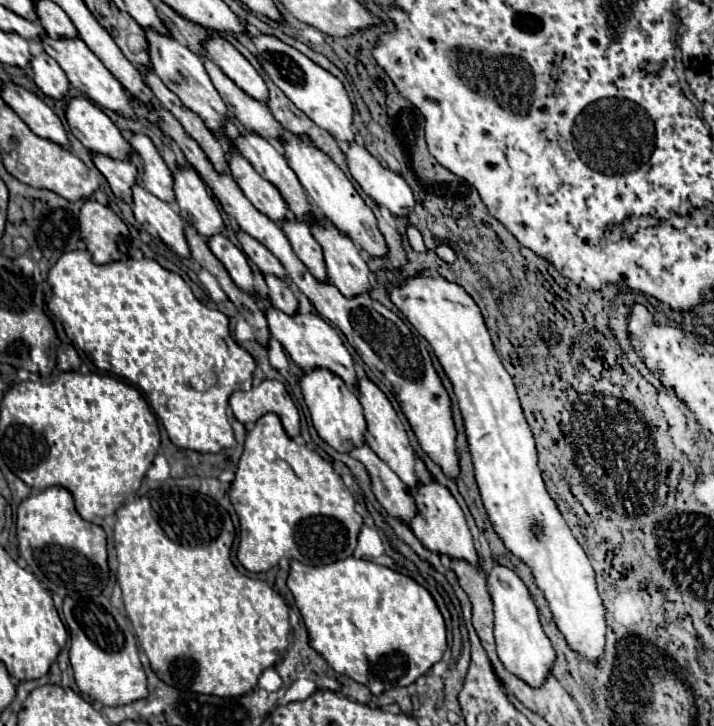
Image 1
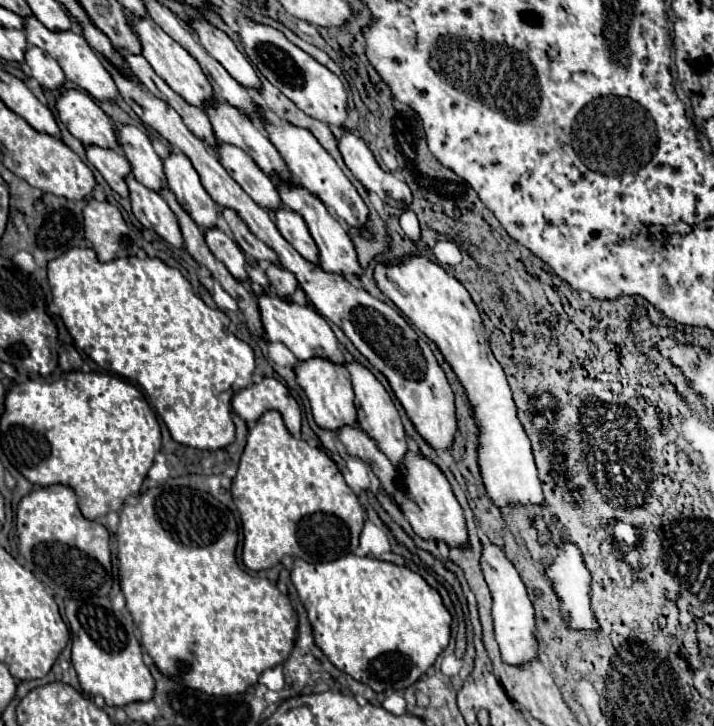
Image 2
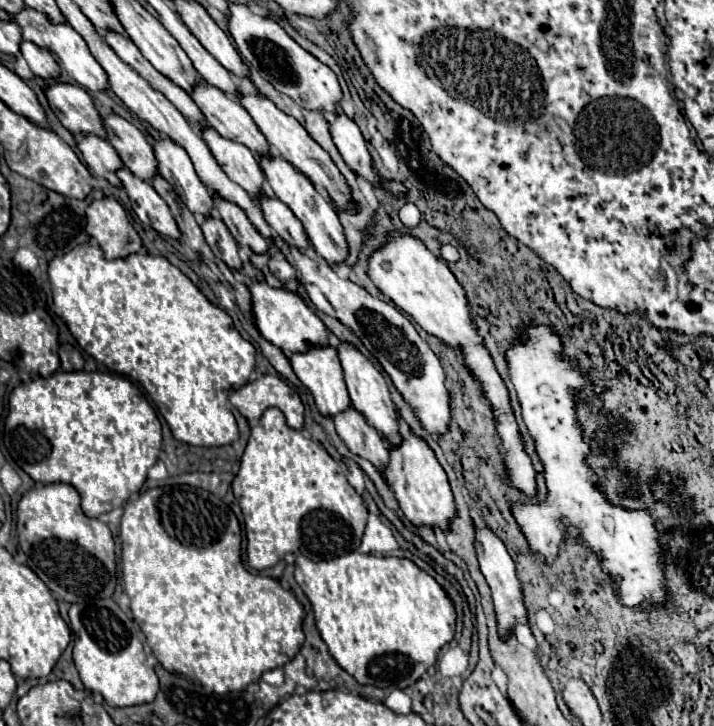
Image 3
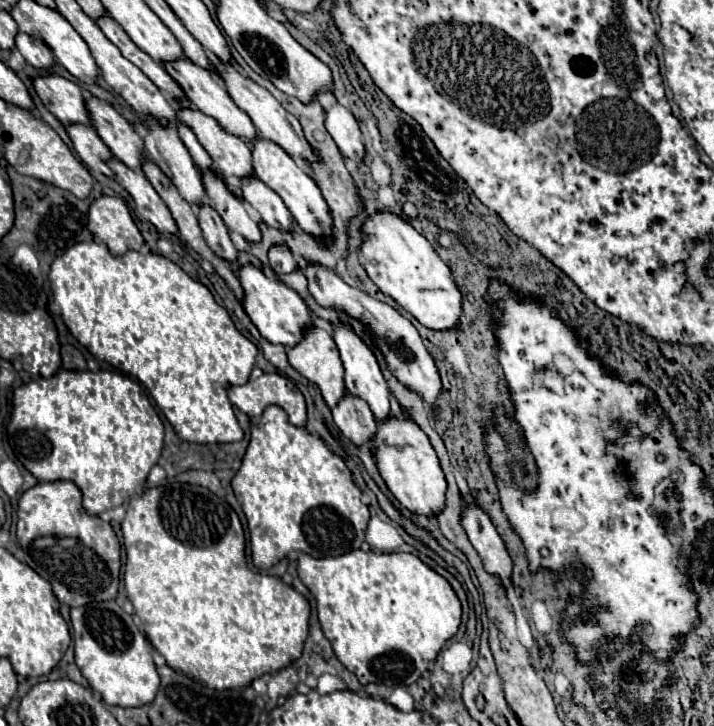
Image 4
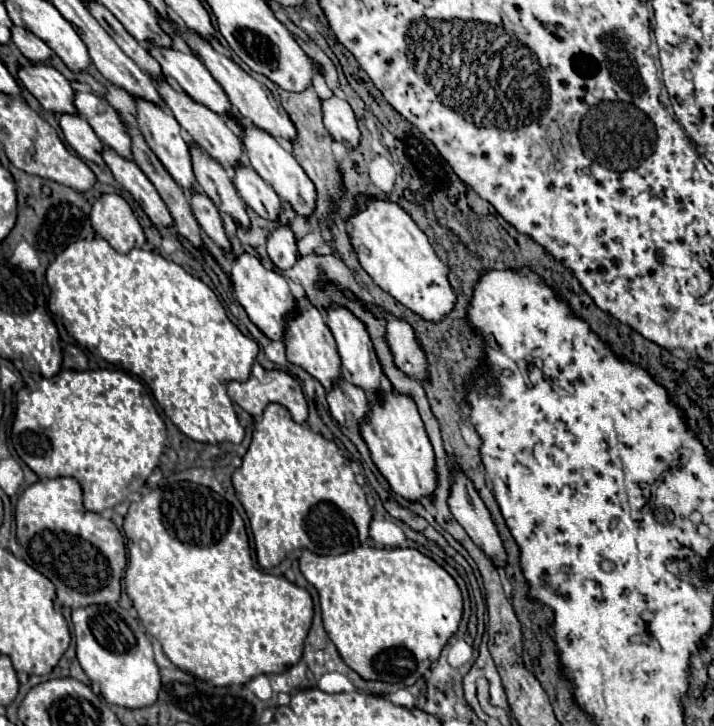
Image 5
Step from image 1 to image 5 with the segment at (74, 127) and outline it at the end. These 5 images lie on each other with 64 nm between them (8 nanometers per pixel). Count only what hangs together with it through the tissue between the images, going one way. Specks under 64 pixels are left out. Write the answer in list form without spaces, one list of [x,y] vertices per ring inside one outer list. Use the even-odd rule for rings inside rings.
[[[42,62],[18,66],[18,80],[32,96],[36,96],[44,110],[54,114],[76,112],[76,108],[72,108],[72,86],[56,68]]]

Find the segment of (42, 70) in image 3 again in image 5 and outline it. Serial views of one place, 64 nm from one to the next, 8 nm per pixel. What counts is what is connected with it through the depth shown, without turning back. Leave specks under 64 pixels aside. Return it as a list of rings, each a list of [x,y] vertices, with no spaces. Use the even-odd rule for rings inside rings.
[[[12,26],[12,42],[18,46],[18,50],[32,62],[42,62],[48,60],[52,50],[48,48],[48,44],[44,44],[44,40],[40,40],[36,34],[28,32],[22,26]]]

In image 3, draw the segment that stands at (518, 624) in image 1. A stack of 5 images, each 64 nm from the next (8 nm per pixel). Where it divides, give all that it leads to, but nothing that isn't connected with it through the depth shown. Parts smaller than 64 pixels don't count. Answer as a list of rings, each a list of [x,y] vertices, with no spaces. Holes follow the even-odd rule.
[[[482,522],[482,524],[474,524],[474,546],[476,546],[476,554],[478,554],[478,562],[480,562],[480,570],[486,578],[486,582],[492,588],[492,596],[494,596],[494,606],[496,606],[496,616],[498,616],[498,624],[500,624],[500,636],[508,638],[508,634],[514,630],[514,624],[518,620],[528,622],[526,618],[526,608],[522,604],[522,590],[520,590],[520,582],[516,578],[516,570],[514,570],[514,562],[504,546],[504,542]]]

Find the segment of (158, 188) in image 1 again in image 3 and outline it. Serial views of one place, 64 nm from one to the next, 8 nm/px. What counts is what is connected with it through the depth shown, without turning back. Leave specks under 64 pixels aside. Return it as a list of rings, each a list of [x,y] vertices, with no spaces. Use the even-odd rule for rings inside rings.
[[[114,112],[102,116],[102,124],[106,128],[108,142],[114,146],[124,166],[142,180],[152,180],[158,168],[152,146],[146,140],[146,136],[134,124],[130,124]]]

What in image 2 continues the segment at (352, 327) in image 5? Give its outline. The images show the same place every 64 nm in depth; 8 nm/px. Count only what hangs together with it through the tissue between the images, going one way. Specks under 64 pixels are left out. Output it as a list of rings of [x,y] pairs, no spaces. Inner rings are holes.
[[[352,360],[352,362],[346,362],[344,368],[348,370],[350,380],[352,380],[354,404],[356,404],[356,410],[358,410],[358,424],[360,424],[360,428],[364,428],[368,432],[368,436],[372,436],[380,444],[380,450],[400,470],[402,468],[402,458],[404,458],[404,452],[408,450],[408,446],[406,446],[406,434],[404,434],[404,428],[402,428],[400,414],[398,414],[394,402],[390,400],[390,394],[386,392],[382,382],[374,376],[374,372],[368,366]]]

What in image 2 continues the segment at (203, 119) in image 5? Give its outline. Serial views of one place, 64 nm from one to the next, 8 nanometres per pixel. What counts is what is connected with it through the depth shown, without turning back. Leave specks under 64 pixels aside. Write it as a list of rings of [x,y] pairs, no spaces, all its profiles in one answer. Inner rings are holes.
[[[218,142],[216,156],[220,164],[224,164],[226,172],[242,186],[242,190],[256,204],[268,210],[274,210],[282,204],[270,176],[258,168],[258,164],[252,160],[252,156],[248,156],[248,152],[244,152],[242,148],[236,148],[234,144]]]

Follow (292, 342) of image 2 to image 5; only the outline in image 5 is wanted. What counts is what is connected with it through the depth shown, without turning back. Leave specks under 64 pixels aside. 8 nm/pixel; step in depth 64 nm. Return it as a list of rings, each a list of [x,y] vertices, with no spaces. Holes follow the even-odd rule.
[[[244,252],[240,256],[236,256],[234,264],[232,264],[232,272],[230,272],[230,284],[232,284],[232,292],[238,304],[244,306],[246,314],[250,316],[250,320],[270,338],[270,340],[282,340],[284,334],[284,318],[294,310],[296,300],[290,294],[288,282],[286,278],[278,272],[278,270],[268,270],[264,268],[264,264]]]

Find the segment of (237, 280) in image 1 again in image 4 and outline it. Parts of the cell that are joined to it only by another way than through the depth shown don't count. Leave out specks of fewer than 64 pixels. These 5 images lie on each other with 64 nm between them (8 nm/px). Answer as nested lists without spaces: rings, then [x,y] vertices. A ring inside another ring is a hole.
[[[208,204],[198,206],[198,222],[200,222],[204,238],[212,250],[224,260],[236,260],[236,248],[228,236],[228,230],[226,230],[220,214],[212,206],[208,206]]]

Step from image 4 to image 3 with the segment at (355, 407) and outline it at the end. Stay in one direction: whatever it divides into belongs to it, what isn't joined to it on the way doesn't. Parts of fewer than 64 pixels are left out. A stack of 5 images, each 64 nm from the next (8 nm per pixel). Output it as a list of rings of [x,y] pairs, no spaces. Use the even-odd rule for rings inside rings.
[[[350,406],[348,410],[336,414],[334,424],[336,432],[354,454],[370,460],[378,470],[384,468],[384,464],[388,462],[388,450],[380,434],[374,430],[374,426],[366,420],[362,412]]]

